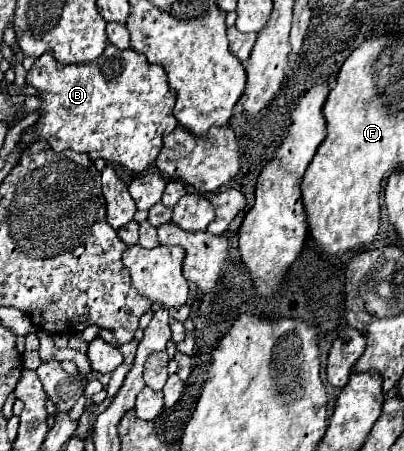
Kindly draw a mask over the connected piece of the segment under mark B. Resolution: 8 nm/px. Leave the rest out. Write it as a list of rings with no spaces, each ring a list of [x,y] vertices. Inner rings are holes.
[[[109,44],[103,54],[91,62],[91,64],[69,64],[69,66],[61,66],[55,58],[53,58],[53,52],[45,52],[43,56],[39,56],[33,64],[33,68],[27,72],[27,84],[37,88],[37,98],[41,100],[41,106],[39,106],[39,118],[37,122],[33,124],[33,142],[37,140],[45,140],[53,152],[61,152],[61,150],[73,150],[73,152],[85,152],[89,156],[89,160],[97,160],[97,158],[103,158],[107,162],[115,162],[115,164],[121,164],[133,172],[143,172],[149,164],[155,162],[155,158],[159,156],[161,152],[161,146],[163,146],[163,136],[167,136],[169,132],[173,132],[177,128],[177,120],[173,116],[173,106],[175,106],[175,94],[167,88],[167,78],[165,78],[165,70],[157,64],[149,64],[145,56],[137,54],[135,50],[119,50],[117,46]]]

